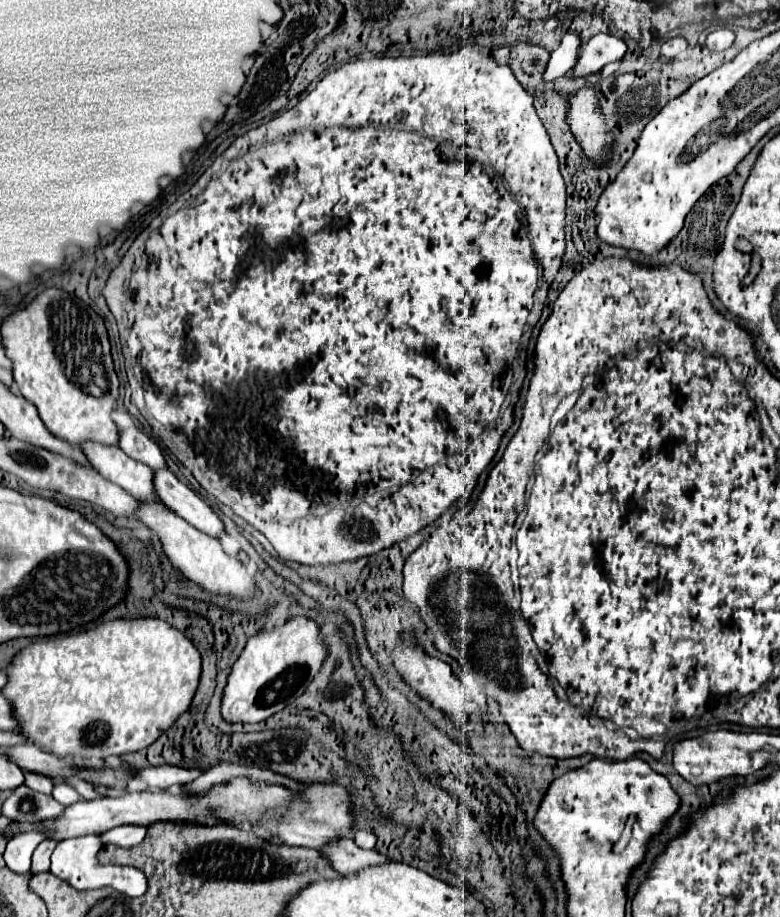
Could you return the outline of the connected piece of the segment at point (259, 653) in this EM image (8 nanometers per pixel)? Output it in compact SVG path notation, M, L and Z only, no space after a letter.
M294 616L282 626L260 630L246 642L230 672L222 698L222 716L228 722L262 722L274 716L306 690L326 656L328 648L320 638L318 624L306 616Z

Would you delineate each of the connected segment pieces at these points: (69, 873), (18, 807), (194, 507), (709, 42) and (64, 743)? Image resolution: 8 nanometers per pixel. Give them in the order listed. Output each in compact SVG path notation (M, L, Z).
M86 834L78 838L62 840L56 850L52 852L52 866L50 872L58 876L60 880L68 882L76 890L94 890L94 888L114 888L120 894L126 896L142 896L148 888L146 876L132 866L104 866L98 862L98 852L102 848L102 840L98 834Z
M24 784L18 786L2 806L2 814L18 822L56 820L64 810L66 806L56 802L52 796L34 792Z
M160 468L154 472L154 492L170 510L174 510L194 528L214 538L224 536L224 526L216 512L206 502L202 502L184 482L180 482L170 468Z
M720 28L720 30L714 30L708 34L706 38L706 46L712 50L712 52L722 52L726 48L730 48L734 42L734 32L728 30L728 28Z
M138 618L138 620L114 620L114 622L104 622L102 626L94 628L94 630L82 630L82 632L68 632L68 634L58 634L58 636L48 636L42 640L36 640L34 644L30 644L28 648L24 648L22 652L18 652L12 660L12 666L6 670L8 672L8 684L2 690L2 694L12 702L14 706L14 714L20 720L20 732L26 732L26 736L30 736L30 740L38 746L48 748L50 752L54 752L56 756L62 758L106 758L106 756L122 756L128 752L138 752L150 744L154 744L162 732L166 732L170 728L170 724L174 724L192 704L192 698L196 694L198 688L198 680L200 680L200 672L202 672L202 660L200 660L200 652L196 650L196 646L176 628L172 628L168 622L158 620L158 618Z

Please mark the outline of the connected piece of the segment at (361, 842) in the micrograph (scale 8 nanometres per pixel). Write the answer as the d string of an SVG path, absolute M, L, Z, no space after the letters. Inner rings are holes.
M358 830L358 832L354 834L354 842L356 842L360 848L370 850L370 848L376 846L376 836L374 836L374 832L370 832L370 830Z

